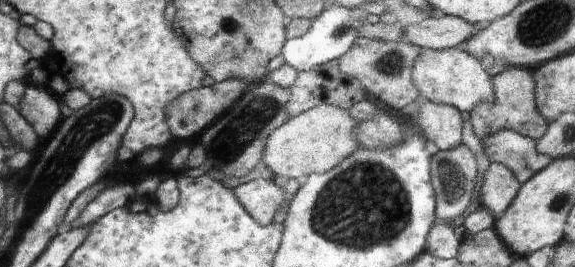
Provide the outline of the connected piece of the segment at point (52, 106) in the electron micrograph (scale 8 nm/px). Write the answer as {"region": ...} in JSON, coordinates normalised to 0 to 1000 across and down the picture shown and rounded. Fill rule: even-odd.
{"region":[[[52,307],[45,322],[30,412],[52,461],[63,506],[80,513],[104,453],[104,393],[83,341],[77,341],[77,326],[52,326]]]}

